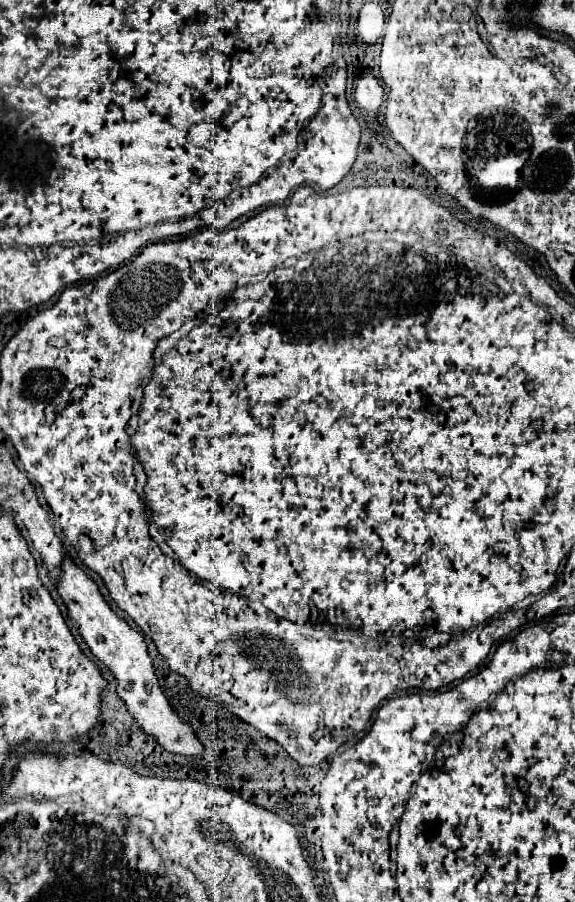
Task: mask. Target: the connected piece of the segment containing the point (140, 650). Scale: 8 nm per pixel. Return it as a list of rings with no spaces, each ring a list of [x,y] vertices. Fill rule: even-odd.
[[[66,557],[66,561],[62,565],[64,567],[62,567],[60,581],[56,581],[58,593],[64,599],[70,617],[78,623],[80,635],[84,637],[90,651],[118,679],[116,693],[126,703],[126,709],[130,711],[134,721],[140,725],[140,729],[144,733],[154,737],[154,741],[162,749],[166,749],[170,753],[176,753],[176,755],[186,755],[186,757],[198,757],[200,759],[204,755],[204,747],[198,741],[198,737],[194,735],[194,729],[178,717],[178,713],[170,707],[166,695],[162,693],[142,635],[136,629],[132,629],[126,621],[122,621],[108,607],[102,593],[98,591],[98,585],[80,567],[76,567],[70,557]]]

